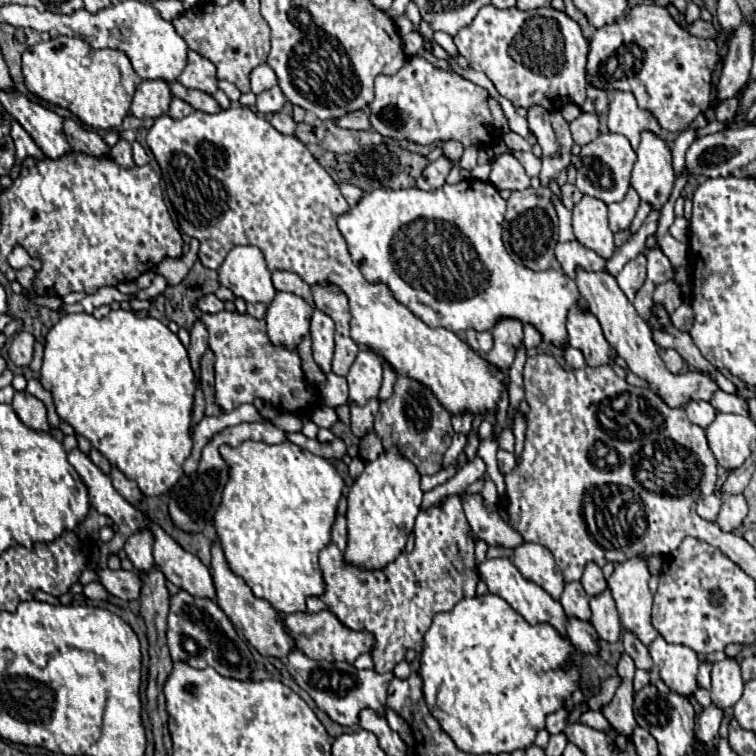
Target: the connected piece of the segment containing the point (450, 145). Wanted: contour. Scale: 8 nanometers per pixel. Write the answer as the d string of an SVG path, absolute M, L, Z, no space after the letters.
M447 141L447 143L443 145L443 157L447 157L451 163L459 163L461 155L463 155L463 145L461 145L461 143L457 143L457 141Z

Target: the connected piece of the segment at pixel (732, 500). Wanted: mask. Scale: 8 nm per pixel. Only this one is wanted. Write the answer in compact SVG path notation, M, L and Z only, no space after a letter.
M733 495L733 497L727 497L723 501L723 507L719 511L719 517L717 517L717 525L723 529L723 531L733 531L737 527L741 527L743 519L747 517L747 501L743 495Z

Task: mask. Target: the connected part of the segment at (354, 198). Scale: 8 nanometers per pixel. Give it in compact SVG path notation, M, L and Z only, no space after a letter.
M341 185L341 193L343 193L343 197L347 199L347 203L351 207L355 207L359 203L359 199L363 197L363 191L359 187L355 187L355 185Z

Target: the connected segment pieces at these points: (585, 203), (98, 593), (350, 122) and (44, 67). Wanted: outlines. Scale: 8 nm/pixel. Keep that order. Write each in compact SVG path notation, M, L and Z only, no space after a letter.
M583 195L581 203L573 209L573 229L577 241L603 259L609 259L615 253L613 233L607 225L607 205L603 201Z
M89 583L89 585L85 585L85 595L89 599L103 599L103 601L109 599L109 593L107 593L107 589L101 583Z
M367 111L347 113L345 117L337 119L337 125L339 125L339 127L345 127L345 129L357 129L357 131L369 131L369 129L371 129L369 113L367 113Z
M55 37L37 43L23 53L23 81L27 89L47 103L69 109L91 129L109 131L121 125L129 113L137 87L137 75L131 61L121 51L91 49L75 37Z

